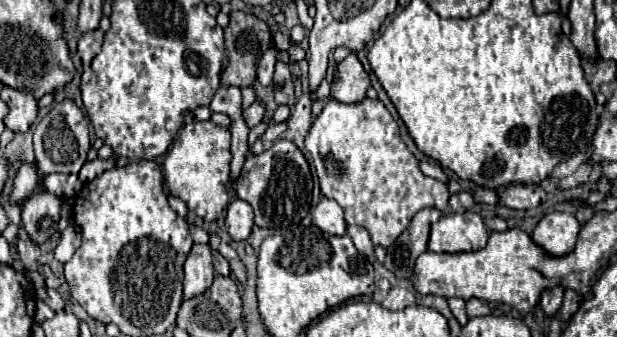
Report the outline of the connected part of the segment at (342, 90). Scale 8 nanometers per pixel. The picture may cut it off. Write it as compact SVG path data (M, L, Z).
M349 54L343 62L339 62L335 72L339 74L339 80L331 86L333 100L343 104L355 104L367 98L365 94L367 94L367 88L371 86L369 74L363 70L355 54Z

